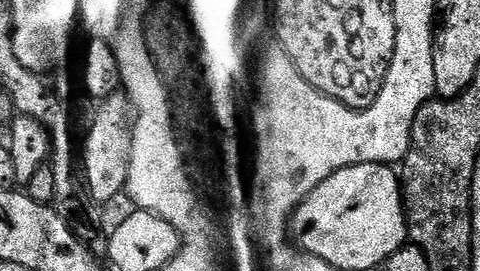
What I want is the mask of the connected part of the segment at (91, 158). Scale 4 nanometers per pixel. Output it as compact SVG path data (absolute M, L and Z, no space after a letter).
M123 92L99 99L97 106L100 107L91 115L90 132L82 138L82 182L88 185L88 194L94 201L112 202L125 193L128 184L134 111L128 95Z

